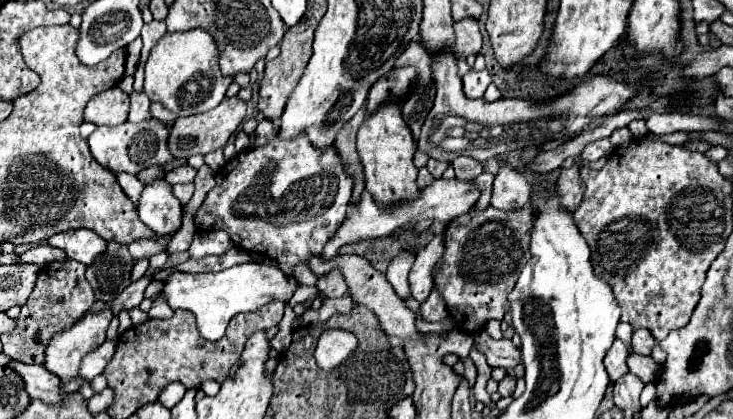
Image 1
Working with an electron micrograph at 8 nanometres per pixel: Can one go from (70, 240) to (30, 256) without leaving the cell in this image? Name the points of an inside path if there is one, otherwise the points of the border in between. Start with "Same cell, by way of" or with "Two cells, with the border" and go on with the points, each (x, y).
Two cells, with the border (47, 242), (49, 245), (56, 247), (58, 250), (64, 251), (64, 254), (67, 255), (68, 258)

